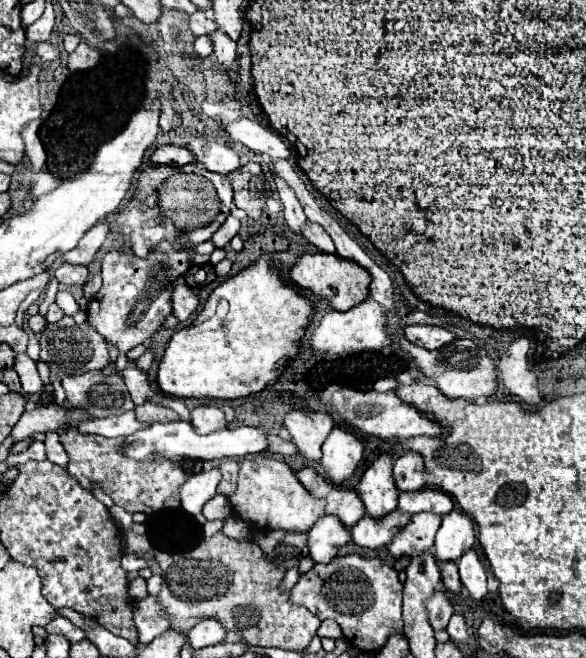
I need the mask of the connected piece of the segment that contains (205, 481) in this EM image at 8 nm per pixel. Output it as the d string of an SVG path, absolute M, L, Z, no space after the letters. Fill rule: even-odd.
M209 467L197 475L191 475L189 481L179 491L181 493L181 507L191 515L201 513L203 505L215 497L219 481L221 481L219 467Z

